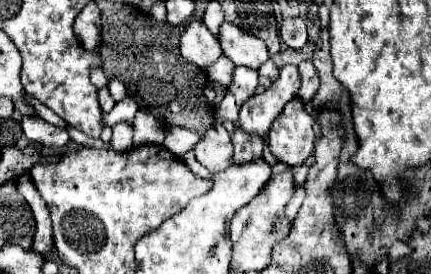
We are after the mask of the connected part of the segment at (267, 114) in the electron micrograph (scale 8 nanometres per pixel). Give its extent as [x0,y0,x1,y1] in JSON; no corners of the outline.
[238,66,300,136]

